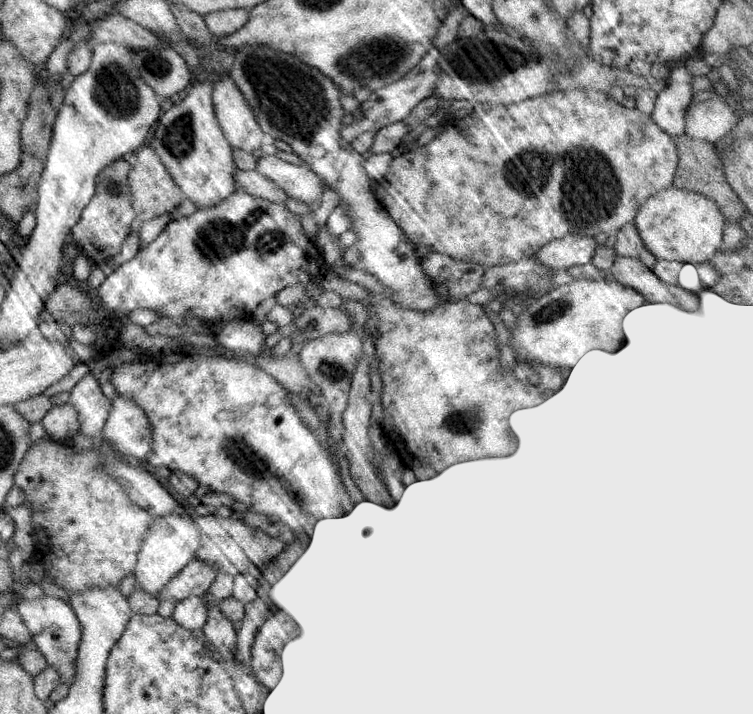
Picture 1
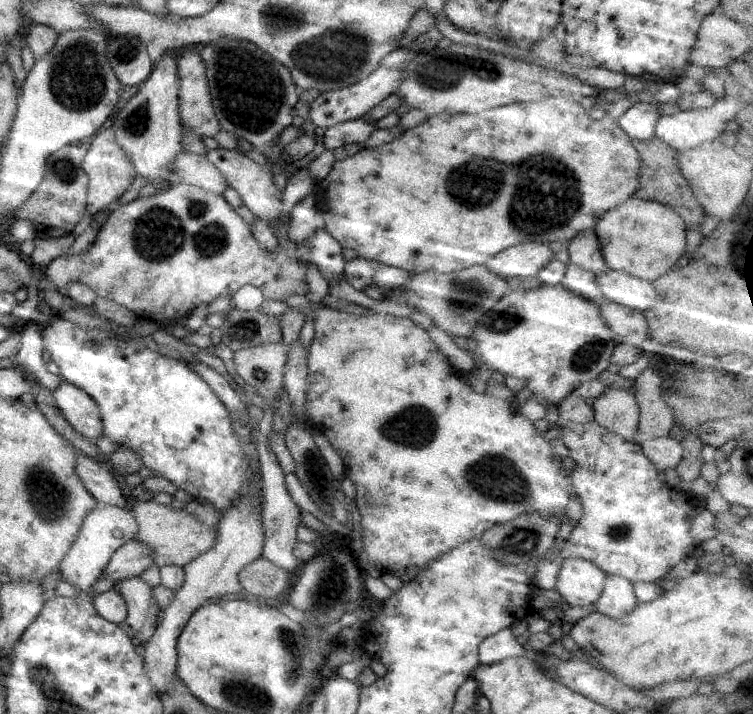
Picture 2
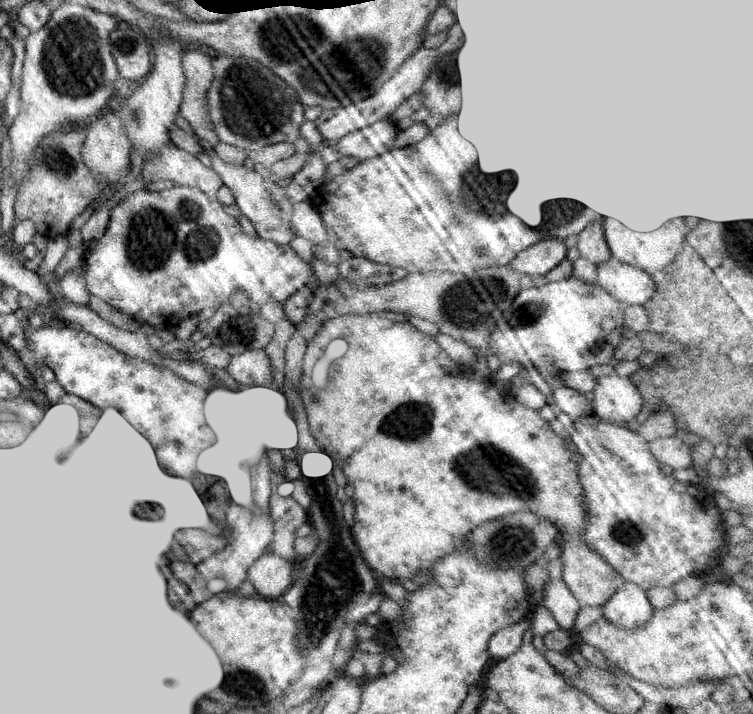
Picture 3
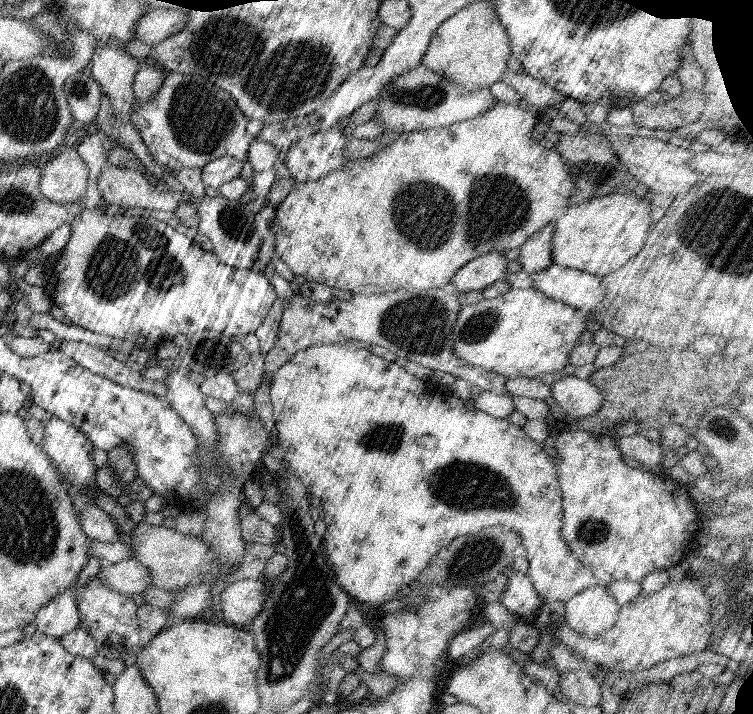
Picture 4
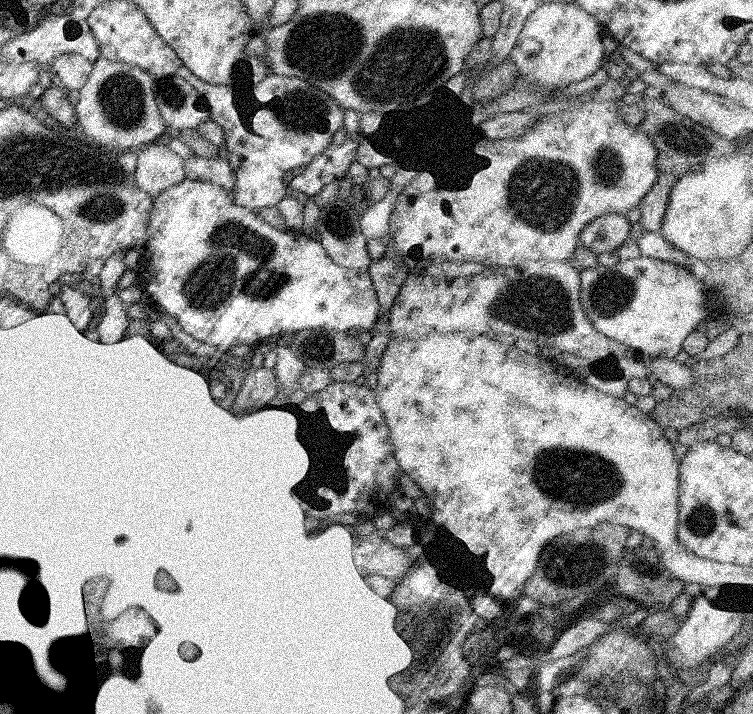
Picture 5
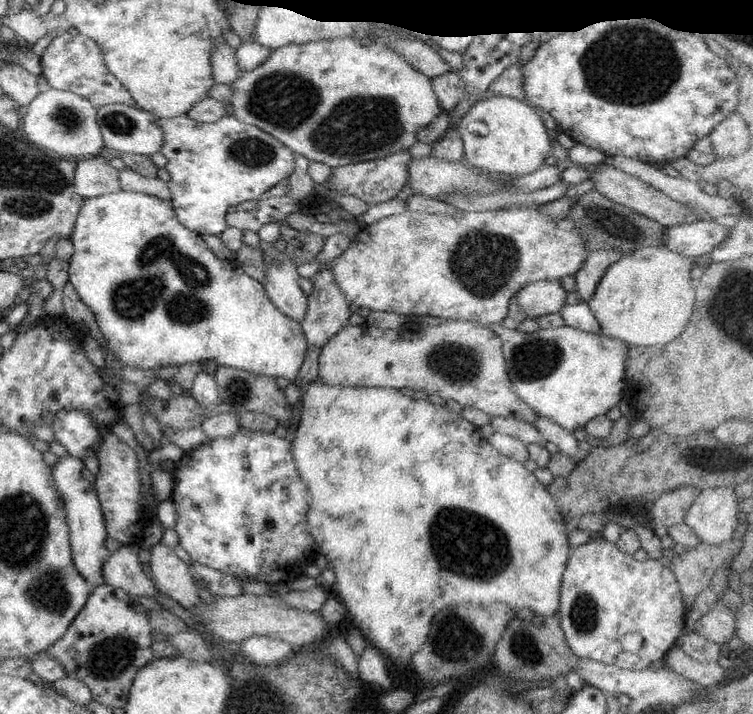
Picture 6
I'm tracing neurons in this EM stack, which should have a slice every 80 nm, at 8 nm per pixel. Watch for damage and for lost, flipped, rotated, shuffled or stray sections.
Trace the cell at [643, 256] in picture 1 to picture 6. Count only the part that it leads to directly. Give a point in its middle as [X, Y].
[587, 278]

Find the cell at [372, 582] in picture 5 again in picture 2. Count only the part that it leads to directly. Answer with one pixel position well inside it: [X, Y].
[262, 579]

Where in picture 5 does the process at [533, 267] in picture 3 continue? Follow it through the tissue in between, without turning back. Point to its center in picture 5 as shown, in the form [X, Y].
[603, 236]

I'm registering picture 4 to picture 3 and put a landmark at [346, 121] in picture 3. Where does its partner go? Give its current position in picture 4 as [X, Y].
[285, 131]

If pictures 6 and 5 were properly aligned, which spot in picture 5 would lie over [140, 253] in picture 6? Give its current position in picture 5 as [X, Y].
[208, 242]

